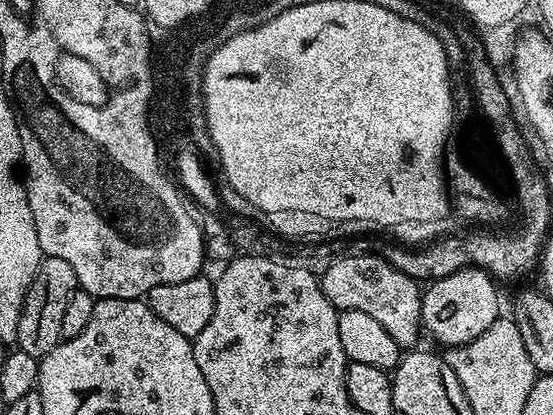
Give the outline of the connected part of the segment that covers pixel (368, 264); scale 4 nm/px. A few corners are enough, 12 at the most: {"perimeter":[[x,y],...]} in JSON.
{"perimeter":[[382,255],[321,272],[336,310],[361,310],[400,349],[424,335],[420,281]]}

